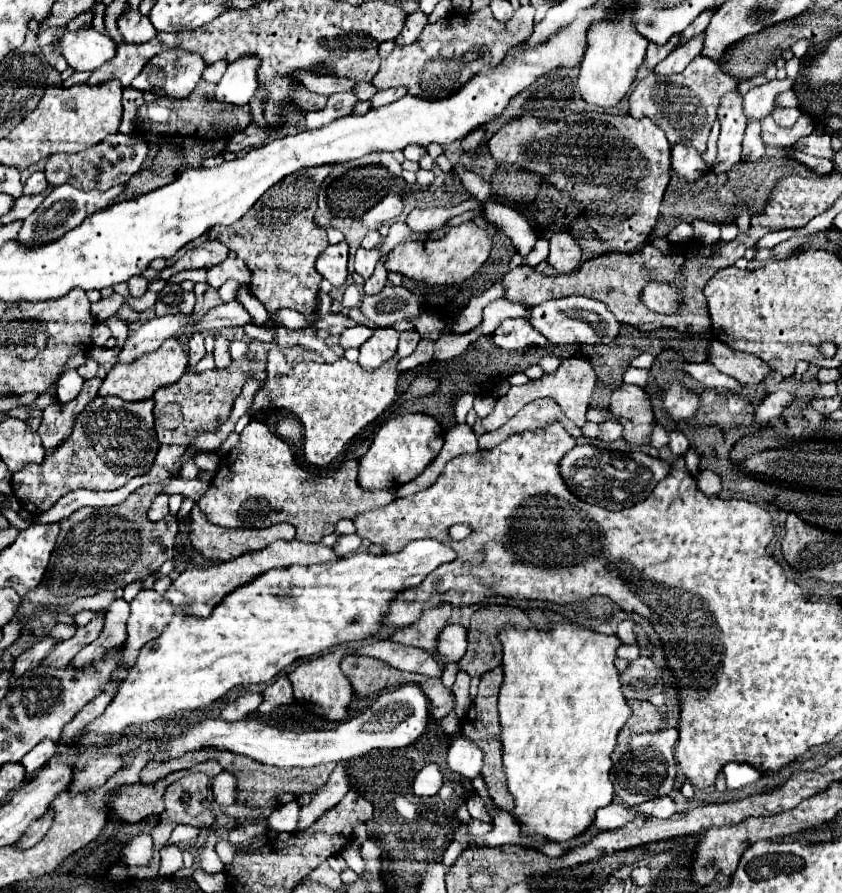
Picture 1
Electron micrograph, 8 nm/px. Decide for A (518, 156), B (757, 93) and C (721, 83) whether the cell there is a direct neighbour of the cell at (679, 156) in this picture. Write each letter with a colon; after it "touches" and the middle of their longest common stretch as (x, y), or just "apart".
A: touches (670, 160)
B: apart
C: touches (688, 145)

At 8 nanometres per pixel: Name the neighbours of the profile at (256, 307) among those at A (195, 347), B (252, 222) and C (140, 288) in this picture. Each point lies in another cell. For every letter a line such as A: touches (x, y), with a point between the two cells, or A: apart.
A: apart
B: touches (258, 299)
C: apart

